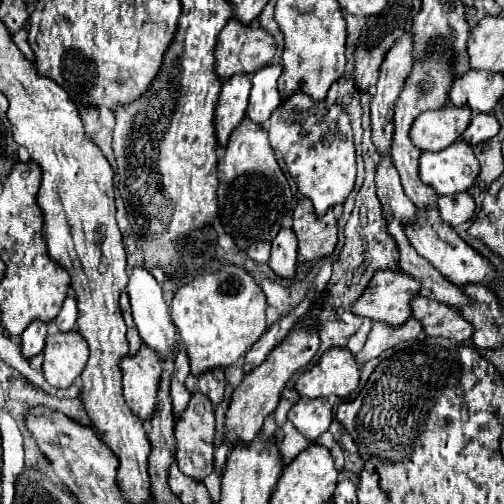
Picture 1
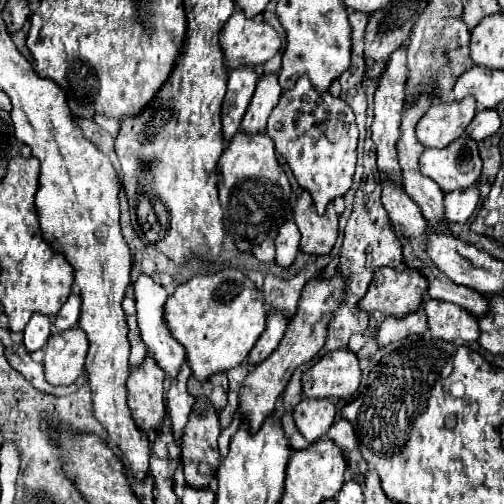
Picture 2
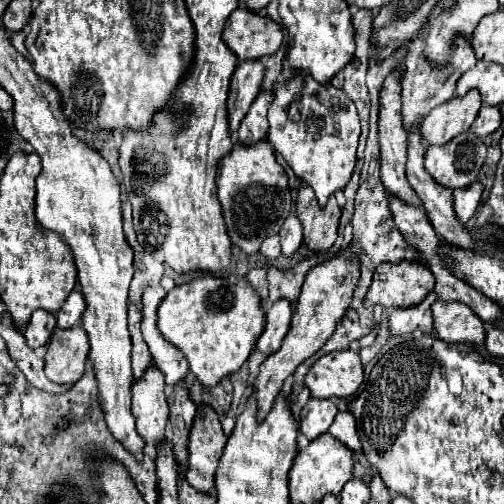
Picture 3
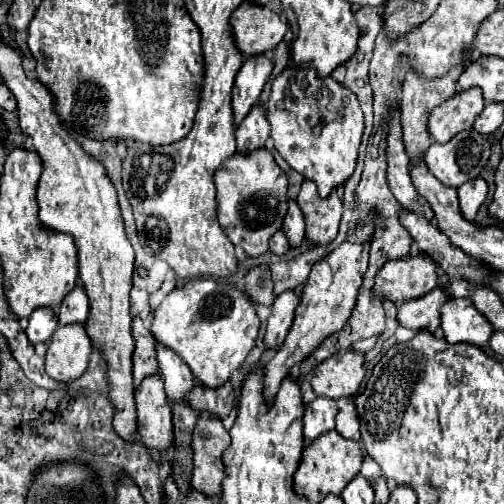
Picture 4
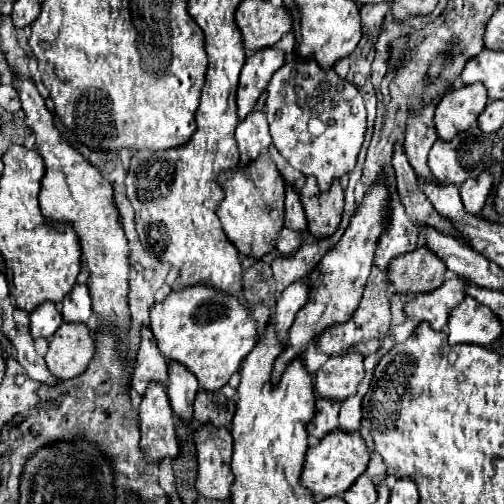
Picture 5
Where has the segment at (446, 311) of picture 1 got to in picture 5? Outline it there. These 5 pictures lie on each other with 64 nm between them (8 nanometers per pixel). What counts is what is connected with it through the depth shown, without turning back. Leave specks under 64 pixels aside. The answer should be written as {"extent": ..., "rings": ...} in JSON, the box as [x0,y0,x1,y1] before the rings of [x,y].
{"extent":[448,296,500,346],"rings":[[[470,296],[464,298],[456,308],[452,308],[448,316],[448,342],[450,344],[478,344],[478,346],[490,346],[494,340],[498,340],[500,334],[500,322],[488,308],[476,304]]]}

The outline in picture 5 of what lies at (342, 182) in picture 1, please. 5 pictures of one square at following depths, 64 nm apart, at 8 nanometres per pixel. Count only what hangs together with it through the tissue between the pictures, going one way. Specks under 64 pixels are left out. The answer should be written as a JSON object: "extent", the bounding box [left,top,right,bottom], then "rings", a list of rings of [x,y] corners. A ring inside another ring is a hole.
{"extent":[266,60,366,192],"rings":[[[314,60],[286,62],[268,84],[266,116],[278,152],[292,168],[304,176],[314,176],[320,192],[326,192],[334,178],[342,178],[354,170],[366,132],[366,108],[358,88],[342,80],[334,70],[324,72]],[[310,118],[326,124],[322,136],[308,132]]]}

